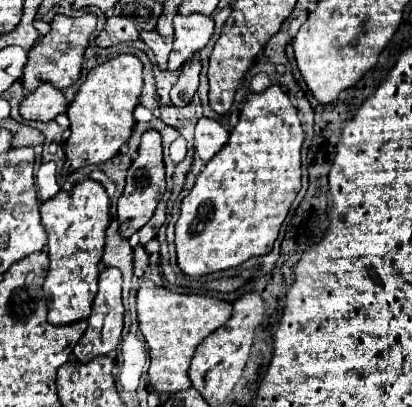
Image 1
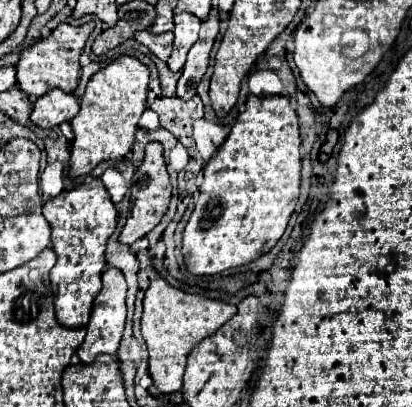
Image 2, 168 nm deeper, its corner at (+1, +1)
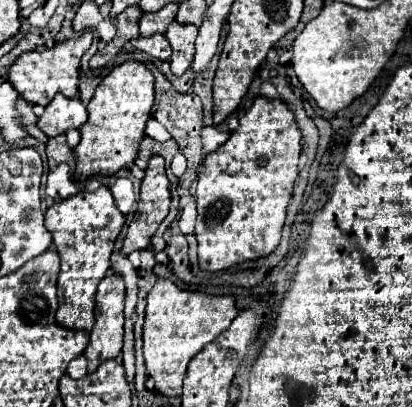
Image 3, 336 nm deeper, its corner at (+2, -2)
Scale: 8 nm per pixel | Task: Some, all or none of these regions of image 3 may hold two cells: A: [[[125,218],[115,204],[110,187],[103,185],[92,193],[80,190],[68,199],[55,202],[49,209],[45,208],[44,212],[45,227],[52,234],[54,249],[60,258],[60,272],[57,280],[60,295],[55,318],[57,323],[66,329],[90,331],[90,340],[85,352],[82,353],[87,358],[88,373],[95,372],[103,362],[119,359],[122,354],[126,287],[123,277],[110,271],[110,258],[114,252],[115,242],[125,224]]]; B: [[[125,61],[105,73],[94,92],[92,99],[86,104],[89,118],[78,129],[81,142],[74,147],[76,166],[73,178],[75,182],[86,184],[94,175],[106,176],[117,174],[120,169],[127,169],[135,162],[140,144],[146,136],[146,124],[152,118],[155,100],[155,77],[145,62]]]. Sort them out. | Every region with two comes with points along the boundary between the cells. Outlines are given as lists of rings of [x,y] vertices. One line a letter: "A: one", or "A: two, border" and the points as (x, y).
A: two, border (109, 270), (96, 286), (93, 311), (94, 322), (90, 330)
B: one

